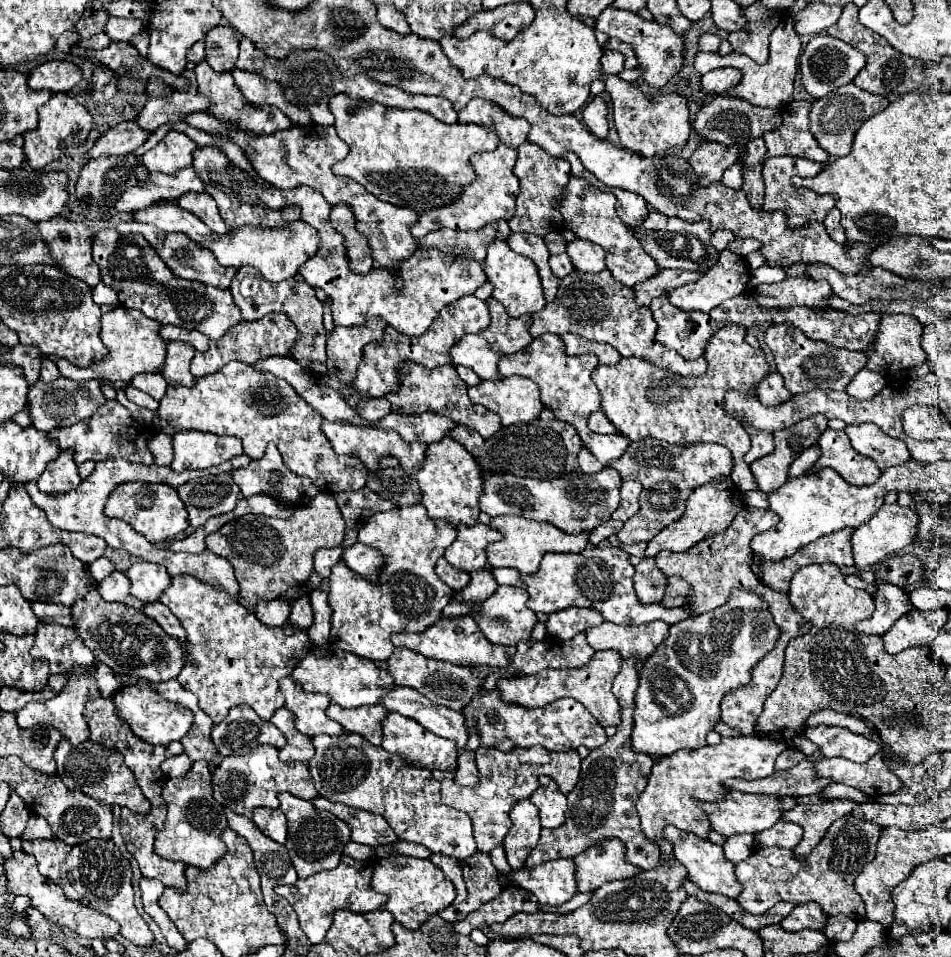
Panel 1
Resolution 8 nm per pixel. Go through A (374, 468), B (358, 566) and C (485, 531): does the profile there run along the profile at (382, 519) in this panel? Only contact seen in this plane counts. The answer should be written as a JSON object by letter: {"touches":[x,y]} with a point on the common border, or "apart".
{"A":{"touches":[408,506]},"B":{"touches":[364,575]},"C":{"touches":[451,542]}}

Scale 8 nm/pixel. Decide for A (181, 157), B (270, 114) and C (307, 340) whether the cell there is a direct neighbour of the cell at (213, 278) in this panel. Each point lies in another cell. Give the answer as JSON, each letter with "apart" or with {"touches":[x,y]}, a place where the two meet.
{"A":"apart","B":"apart","C":{"touches":[232,279]}}

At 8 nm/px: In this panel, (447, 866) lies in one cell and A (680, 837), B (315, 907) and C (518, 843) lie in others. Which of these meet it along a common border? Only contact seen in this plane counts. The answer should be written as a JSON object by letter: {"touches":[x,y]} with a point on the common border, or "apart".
{"A":"apart","B":"apart","C":"apart"}

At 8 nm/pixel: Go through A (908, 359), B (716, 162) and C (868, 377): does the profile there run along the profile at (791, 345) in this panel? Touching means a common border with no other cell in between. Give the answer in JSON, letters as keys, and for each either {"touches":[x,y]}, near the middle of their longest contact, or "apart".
{"A":{"touches":[866,357]},"B":"apart","C":{"touches":[853,376]}}

